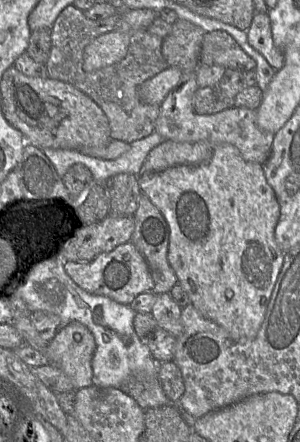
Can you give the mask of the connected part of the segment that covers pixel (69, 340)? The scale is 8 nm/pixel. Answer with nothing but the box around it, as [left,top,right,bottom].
[46,321,96,390]

